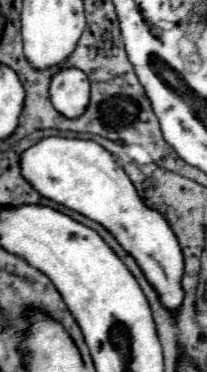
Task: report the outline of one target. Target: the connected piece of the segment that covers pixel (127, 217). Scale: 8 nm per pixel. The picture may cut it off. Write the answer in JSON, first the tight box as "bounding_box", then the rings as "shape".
{"bounding_box":[20,136,184,312],"shape":[[[52,136],[30,146],[20,156],[20,170],[22,176],[44,198],[54,200],[106,226],[122,244],[122,248],[134,256],[148,282],[158,290],[162,304],[172,312],[180,308],[180,280],[184,274],[184,258],[180,244],[164,216],[142,202],[124,168],[116,162],[110,152],[106,152],[94,140]]]}

